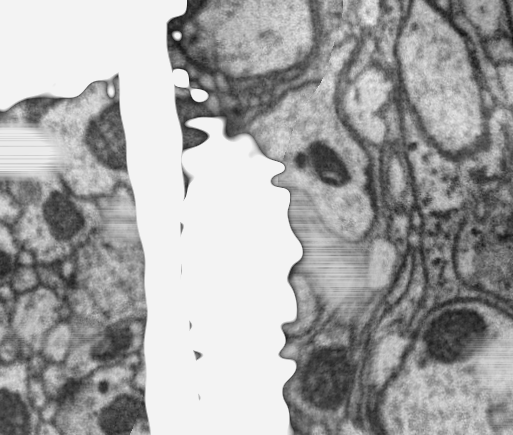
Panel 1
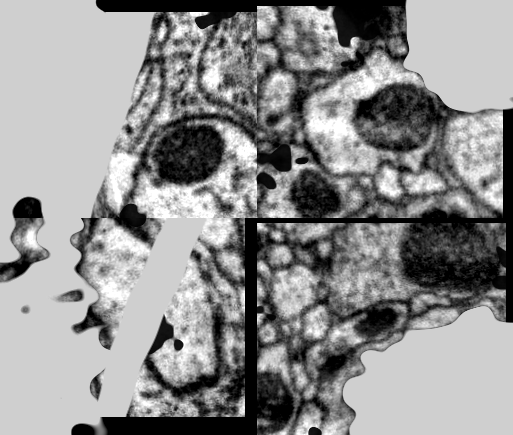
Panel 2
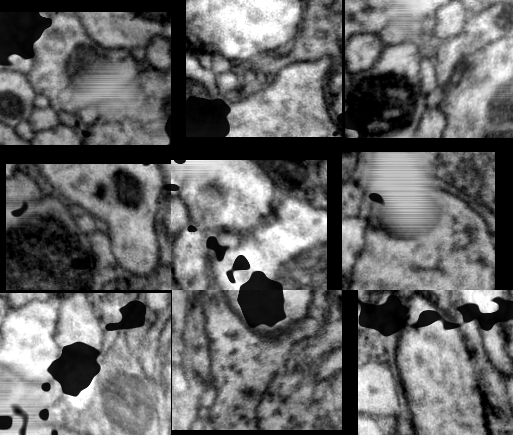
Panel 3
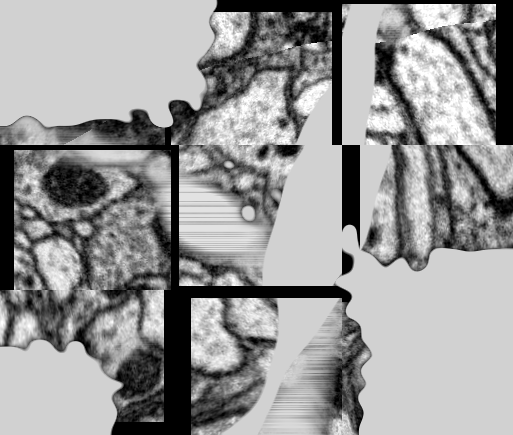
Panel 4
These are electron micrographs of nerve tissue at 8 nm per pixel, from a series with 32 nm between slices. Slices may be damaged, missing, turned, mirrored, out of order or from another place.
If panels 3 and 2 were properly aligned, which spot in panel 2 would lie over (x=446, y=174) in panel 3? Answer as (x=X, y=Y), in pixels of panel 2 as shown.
(x=234, y=98)

